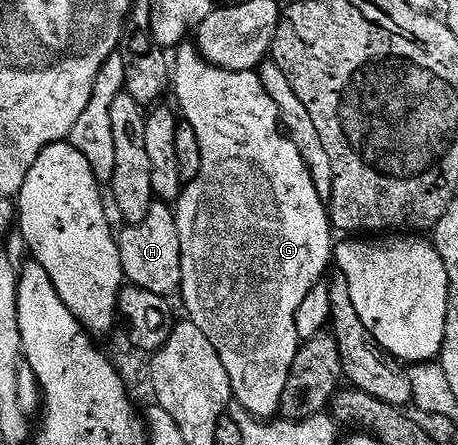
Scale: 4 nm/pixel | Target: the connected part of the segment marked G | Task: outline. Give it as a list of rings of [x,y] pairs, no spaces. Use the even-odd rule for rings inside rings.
[[[184,41],[179,44],[173,55],[173,95],[175,91],[175,99],[179,102],[178,110],[183,110],[182,118],[193,129],[193,133],[197,133],[197,145],[201,145],[201,169],[197,173],[197,177],[192,183],[186,184],[182,195],[179,197],[179,202],[174,204],[175,220],[177,221],[177,233],[181,237],[181,296],[183,295],[183,303],[187,306],[190,322],[197,325],[197,329],[201,329],[201,333],[205,333],[205,337],[209,337],[209,341],[213,341],[213,349],[217,349],[217,353],[221,357],[221,365],[225,365],[225,373],[229,373],[229,381],[231,382],[231,393],[236,404],[240,403],[245,410],[259,421],[271,421],[279,415],[279,406],[281,405],[281,393],[285,393],[285,381],[289,381],[289,369],[293,369],[293,357],[297,357],[301,340],[297,333],[297,309],[301,309],[301,301],[305,301],[305,297],[309,297],[309,293],[317,286],[321,280],[328,274],[327,266],[330,268],[333,263],[333,228],[331,225],[331,216],[329,214],[328,204],[325,202],[324,196],[317,193],[317,189],[313,185],[313,177],[311,171],[307,168],[307,162],[301,157],[301,153],[297,149],[297,145],[292,141],[281,126],[281,116],[277,105],[273,101],[273,97],[269,97],[269,93],[265,93],[265,85],[260,81],[258,74],[255,71],[226,71],[220,67],[213,66],[207,62],[200,53],[198,46],[194,42]]]

